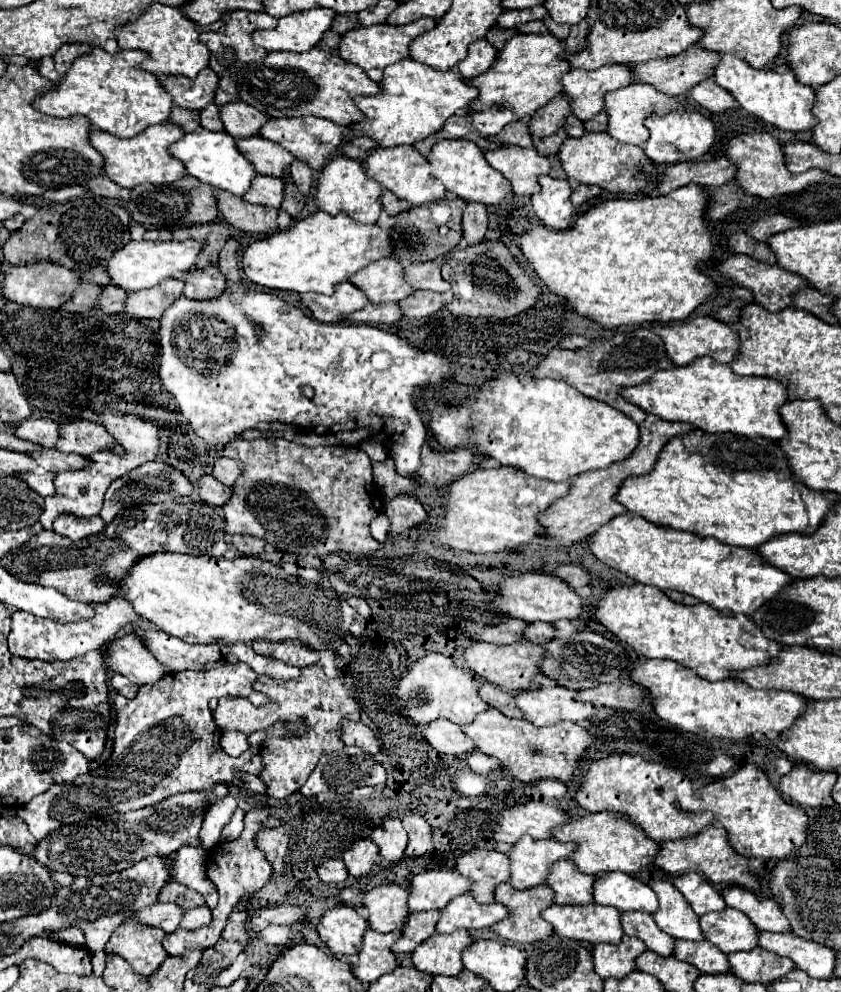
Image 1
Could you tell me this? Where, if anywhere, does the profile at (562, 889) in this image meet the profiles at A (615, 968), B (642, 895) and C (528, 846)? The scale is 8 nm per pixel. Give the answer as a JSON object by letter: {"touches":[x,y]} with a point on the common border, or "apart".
{"A":"apart","B":{"touches":[592,889]},"C":{"touches":[552,865]}}

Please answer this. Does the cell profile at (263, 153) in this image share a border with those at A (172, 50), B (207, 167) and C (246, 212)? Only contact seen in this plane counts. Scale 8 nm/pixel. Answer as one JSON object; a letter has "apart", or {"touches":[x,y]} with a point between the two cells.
{"A":"apart","B":{"touches":[244,157]},"C":"apart"}

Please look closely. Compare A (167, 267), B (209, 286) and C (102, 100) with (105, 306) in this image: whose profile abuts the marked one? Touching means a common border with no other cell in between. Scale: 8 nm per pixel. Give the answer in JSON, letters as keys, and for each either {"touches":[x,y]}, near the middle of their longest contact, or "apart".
{"A":{"touches":[119,287]},"B":"apart","C":"apart"}

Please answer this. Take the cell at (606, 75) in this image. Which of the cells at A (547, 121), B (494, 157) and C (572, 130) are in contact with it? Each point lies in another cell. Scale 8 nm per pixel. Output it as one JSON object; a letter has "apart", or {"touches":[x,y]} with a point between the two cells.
{"A":{"touches":[567,101]},"B":"apart","C":{"touches":[576,116]}}

